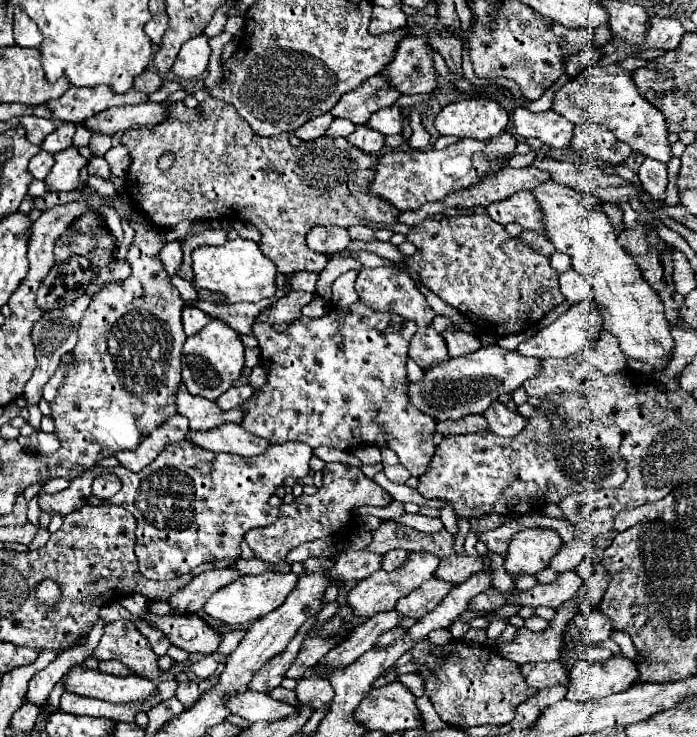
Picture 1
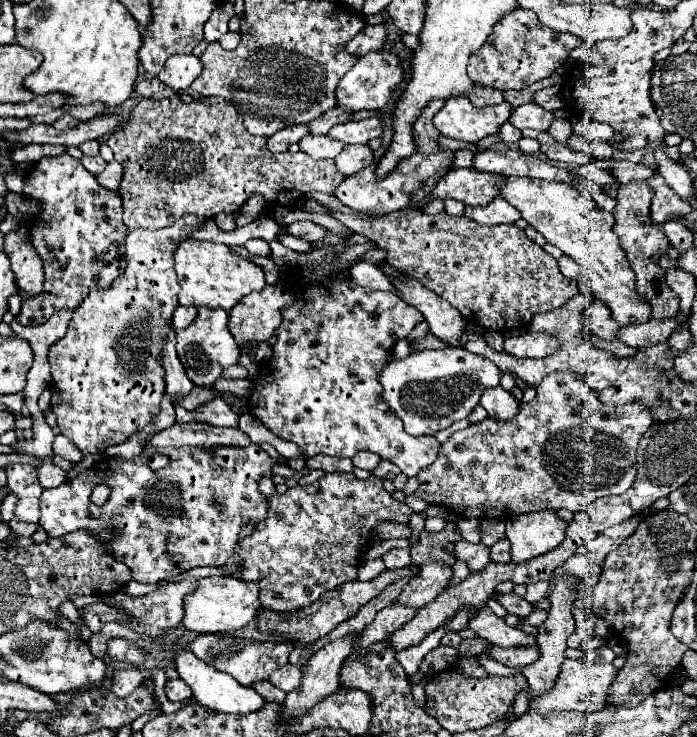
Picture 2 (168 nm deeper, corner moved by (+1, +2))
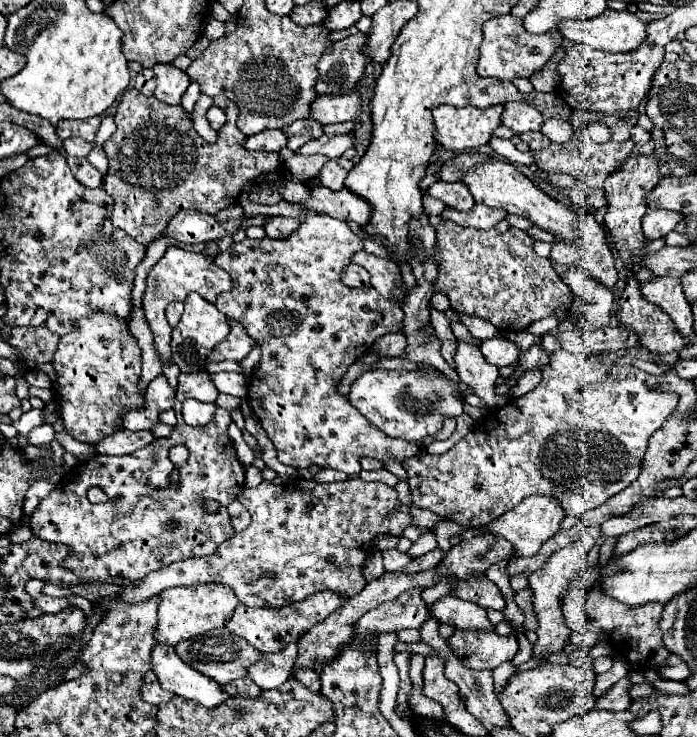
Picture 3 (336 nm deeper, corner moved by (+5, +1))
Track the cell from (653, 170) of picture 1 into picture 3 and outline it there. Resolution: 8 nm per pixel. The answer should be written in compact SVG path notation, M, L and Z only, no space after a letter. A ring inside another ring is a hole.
M649 209L643 217L643 233L647 239L661 239L677 227L681 221L679 213L667 213L663 209Z

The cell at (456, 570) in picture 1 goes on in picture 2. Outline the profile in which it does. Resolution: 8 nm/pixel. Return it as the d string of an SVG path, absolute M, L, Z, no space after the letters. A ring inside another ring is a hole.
M431 562L421 566L421 572L403 586L399 602L405 606L421 608L423 604L435 600L453 578L453 568L443 562Z

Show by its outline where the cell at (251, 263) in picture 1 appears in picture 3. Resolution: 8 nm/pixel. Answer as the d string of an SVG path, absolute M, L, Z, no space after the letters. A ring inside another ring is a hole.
M167 247L165 255L157 261L157 265L153 265L147 273L147 289L143 293L143 311L153 337L155 337L155 349L161 361L171 361L172 351L169 351L169 343L171 343L172 328L167 323L165 317L165 307L171 301L185 301L185 297L191 291L197 291L201 297L205 297L207 301L215 303L215 297L223 291L231 289L231 277L229 273L225 273L223 269L215 267L211 257L205 257L201 253L189 253L183 251L179 247ZM163 313L163 318L161 317Z

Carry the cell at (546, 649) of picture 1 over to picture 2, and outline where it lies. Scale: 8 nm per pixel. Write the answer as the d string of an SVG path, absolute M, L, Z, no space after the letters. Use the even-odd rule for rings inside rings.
M481 608L479 614L469 620L469 628L477 632L477 636L489 640L499 648L517 648L517 646L539 646L537 634L527 634L521 628L511 628L503 618L495 616L491 608Z

